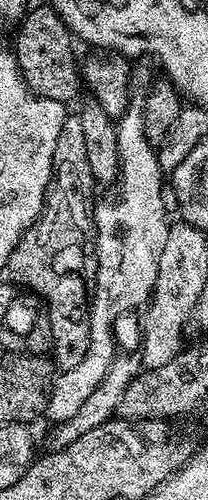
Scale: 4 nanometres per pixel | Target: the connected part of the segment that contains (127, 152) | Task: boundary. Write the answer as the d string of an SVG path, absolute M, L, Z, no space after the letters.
M131 109L125 111L122 116L117 120L116 123L118 129L118 145L120 147L120 174L116 184L116 190L118 190L118 199L110 199L107 203L102 203L93 208L94 212L94 256L98 262L98 268L94 274L94 289L92 292L92 298L90 300L90 328L88 329L88 351L84 353L84 361L80 361L80 365L76 365L76 369L68 369L67 371L58 371L57 374L53 376L50 380L50 396L46 402L46 413L45 418L47 420L51 419L51 424L60 424L62 422L68 421L70 417L76 416L79 412L80 407L84 403L86 397L91 396L92 392L101 381L104 380L105 374L108 373L109 365L114 362L116 358L116 352L114 352L114 322L121 317L125 311L130 311L133 307L141 308L143 305L149 303L150 294L154 291L154 286L156 285L156 275L160 273L160 255L164 253L164 241L168 241L168 229L170 228L170 223L168 218L166 219L166 203L162 200L162 183L164 187L164 172L160 169L158 164L158 152L156 150L155 144L149 143L144 135L144 117L142 116L141 110Z

